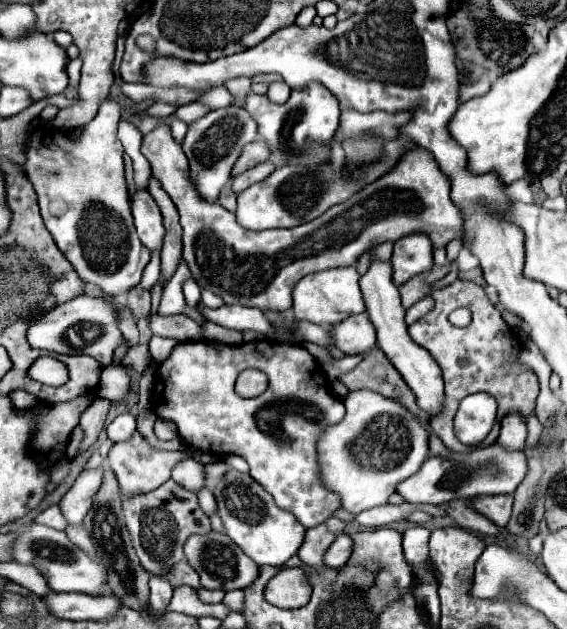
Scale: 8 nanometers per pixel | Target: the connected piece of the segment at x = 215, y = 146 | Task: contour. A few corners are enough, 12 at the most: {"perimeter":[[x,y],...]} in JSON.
{"perimeter":[[243,107],[189,125],[183,153],[205,201],[217,201],[241,149],[257,139]]}

